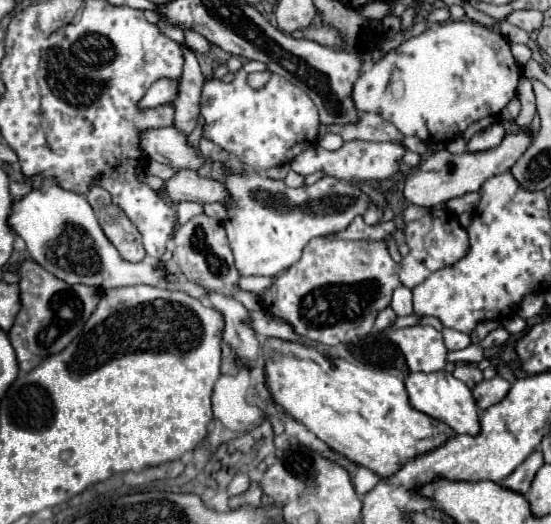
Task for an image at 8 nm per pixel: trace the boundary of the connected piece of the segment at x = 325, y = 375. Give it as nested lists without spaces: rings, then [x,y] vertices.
[[[276,339],[266,343],[264,371],[274,399],[328,447],[368,467],[378,477],[392,477],[414,457],[426,455],[454,437],[454,431],[446,423],[410,405],[404,377],[396,369],[370,369],[346,359],[336,359],[336,367],[332,369],[326,357],[324,365],[320,365],[310,359],[274,353],[274,347],[286,347],[286,343],[276,345]]]

